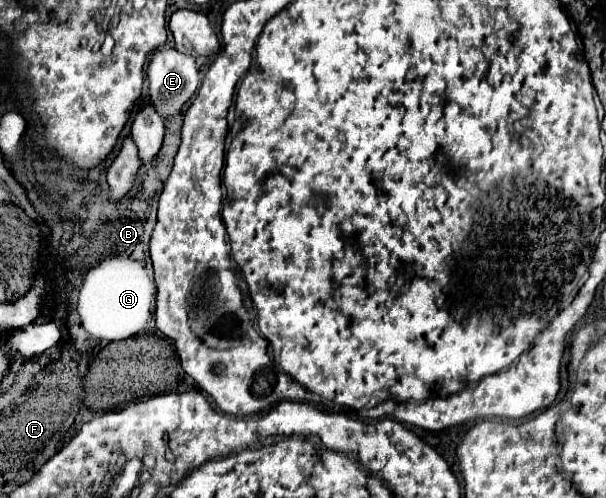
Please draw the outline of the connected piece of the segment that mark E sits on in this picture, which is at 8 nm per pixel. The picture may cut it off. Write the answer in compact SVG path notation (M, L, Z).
M159 48L153 52L153 60L147 68L149 78L149 98L153 108L163 116L163 120L181 114L183 106L193 98L199 88L199 70L193 56L185 56L175 48Z

